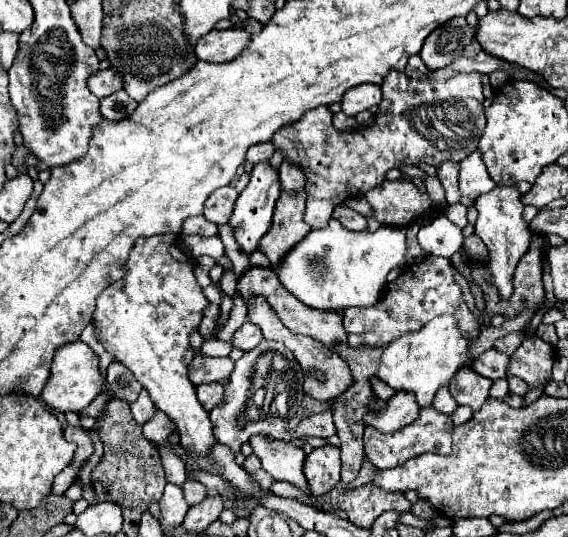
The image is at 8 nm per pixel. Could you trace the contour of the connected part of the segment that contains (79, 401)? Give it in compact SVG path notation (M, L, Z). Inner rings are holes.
M73 341L57 349L51 365L51 375L41 391L41 401L57 413L67 413L67 411L79 413L99 395L99 391L101 391L101 373L97 355L83 341Z

